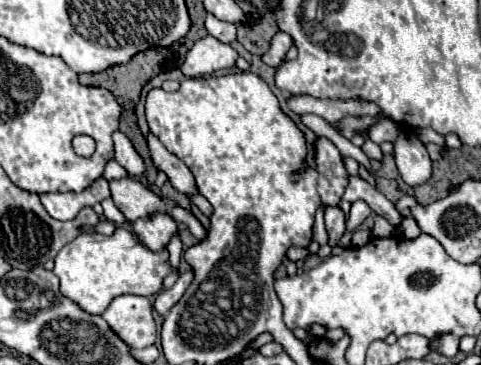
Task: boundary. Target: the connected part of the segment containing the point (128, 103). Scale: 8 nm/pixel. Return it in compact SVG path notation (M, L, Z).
M181 41L173 43L173 45L167 47L167 49L161 47L161 49L147 49L147 51L141 51L141 53L137 53L129 63L125 63L125 65L113 65L113 67L109 67L109 69L101 71L101 73L91 73L91 75L81 77L85 85L105 87L105 89L109 89L109 91L117 97L117 101L119 101L119 105L121 105L121 127L119 127L119 131L123 131L123 133L131 139L135 151L139 151L139 155L143 157L145 167L147 167L145 177L147 177L147 183L149 183L149 185L153 185L155 175L157 175L157 169L155 169L153 163L151 163L149 149L147 149L147 141L145 141L145 137L141 135L141 131L137 129L137 117L135 117L133 107L135 107L135 103L139 101L143 83L147 83L151 77L155 77L157 73L167 71L167 69L171 69L171 67L181 67Z

